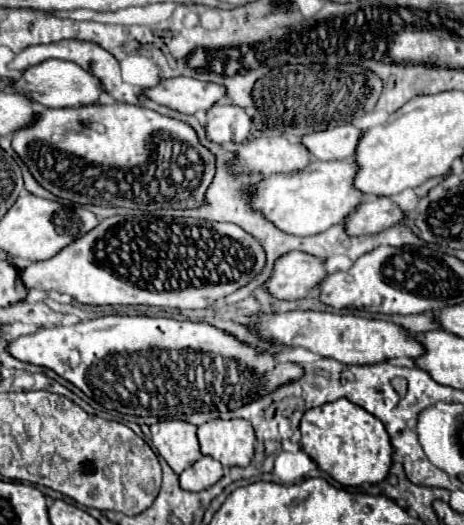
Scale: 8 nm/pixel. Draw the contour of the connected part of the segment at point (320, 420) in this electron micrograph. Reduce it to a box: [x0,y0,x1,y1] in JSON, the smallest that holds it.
[300,398,392,486]

